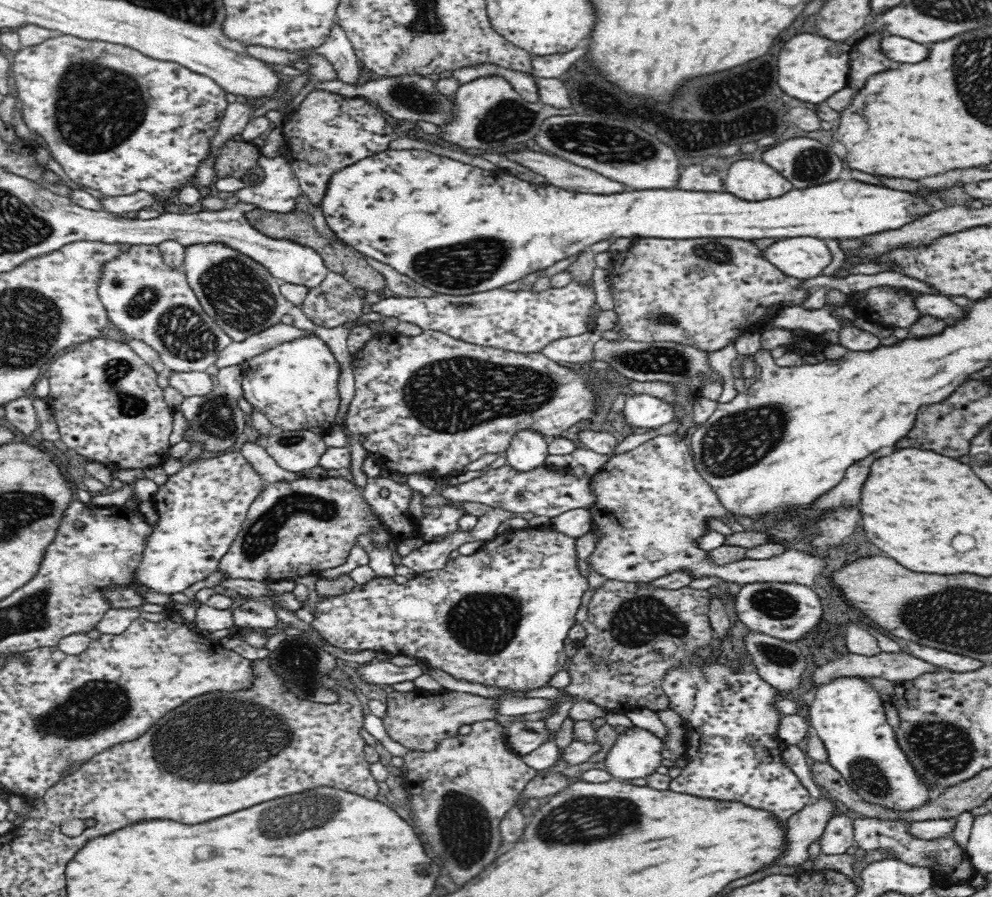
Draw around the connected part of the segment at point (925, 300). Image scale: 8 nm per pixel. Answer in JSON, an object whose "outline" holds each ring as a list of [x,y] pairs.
{"outline":[[[908,289],[907,294],[909,294],[914,308],[922,315],[929,314],[942,319],[945,316],[952,316],[956,320],[965,313],[964,307],[961,308],[952,299],[942,295],[922,293],[913,289]]]}

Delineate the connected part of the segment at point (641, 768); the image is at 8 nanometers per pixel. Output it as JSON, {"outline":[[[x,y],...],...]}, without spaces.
{"outline":[[[632,725],[619,732],[605,757],[606,771],[613,778],[642,778],[655,772],[665,742],[650,730]]]}

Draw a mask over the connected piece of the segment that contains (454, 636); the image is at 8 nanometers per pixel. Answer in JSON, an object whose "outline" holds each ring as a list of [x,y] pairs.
{"outline":[[[549,524],[544,526],[529,526],[522,528],[509,528],[506,532],[497,534],[493,539],[484,543],[478,552],[468,556],[459,555],[456,558],[449,558],[446,566],[441,569],[429,570],[417,573],[404,584],[396,583],[392,577],[374,577],[365,584],[357,584],[352,590],[344,591],[337,595],[320,595],[315,604],[314,621],[310,628],[322,638],[322,641],[341,648],[347,652],[374,650],[384,651],[391,657],[397,654],[408,654],[414,658],[428,663],[434,668],[440,668],[456,679],[464,679],[470,682],[482,683],[501,688],[517,690],[536,689],[548,686],[548,680],[559,670],[566,667],[568,656],[563,652],[565,640],[572,627],[577,624],[576,613],[584,598],[588,596],[588,577],[582,574],[578,565],[578,537],[572,537]]]}

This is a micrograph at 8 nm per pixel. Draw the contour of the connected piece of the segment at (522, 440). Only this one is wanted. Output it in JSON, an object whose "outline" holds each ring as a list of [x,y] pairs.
{"outline":[[[518,429],[504,452],[507,464],[520,471],[544,465],[543,460],[549,453],[547,441],[544,435],[534,430]]]}

